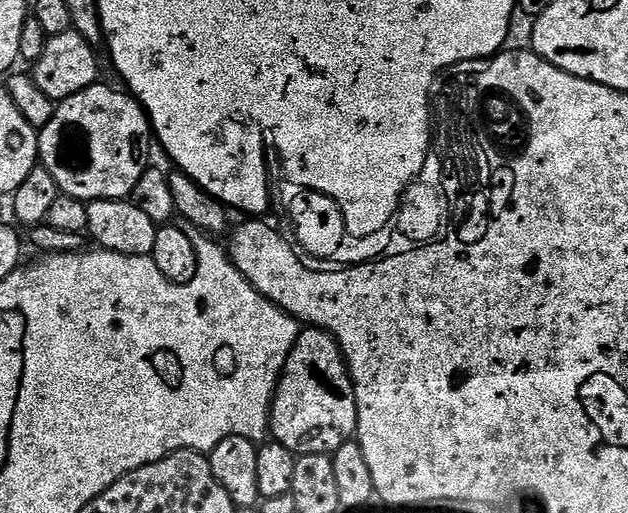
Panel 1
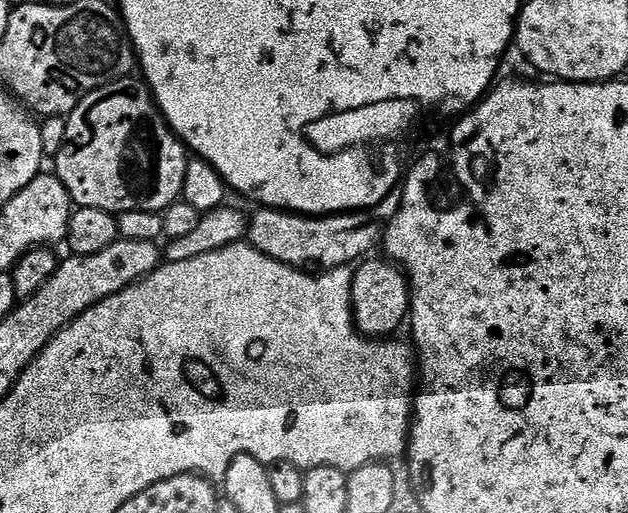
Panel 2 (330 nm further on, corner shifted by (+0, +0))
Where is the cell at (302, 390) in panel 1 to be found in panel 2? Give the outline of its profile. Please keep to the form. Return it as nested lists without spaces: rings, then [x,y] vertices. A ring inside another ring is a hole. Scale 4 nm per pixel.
[[[365,259],[355,265],[356,273],[350,276],[350,299],[352,321],[364,336],[369,338],[392,338],[400,327],[405,327],[410,316],[410,285],[408,277],[397,265],[387,259]]]

